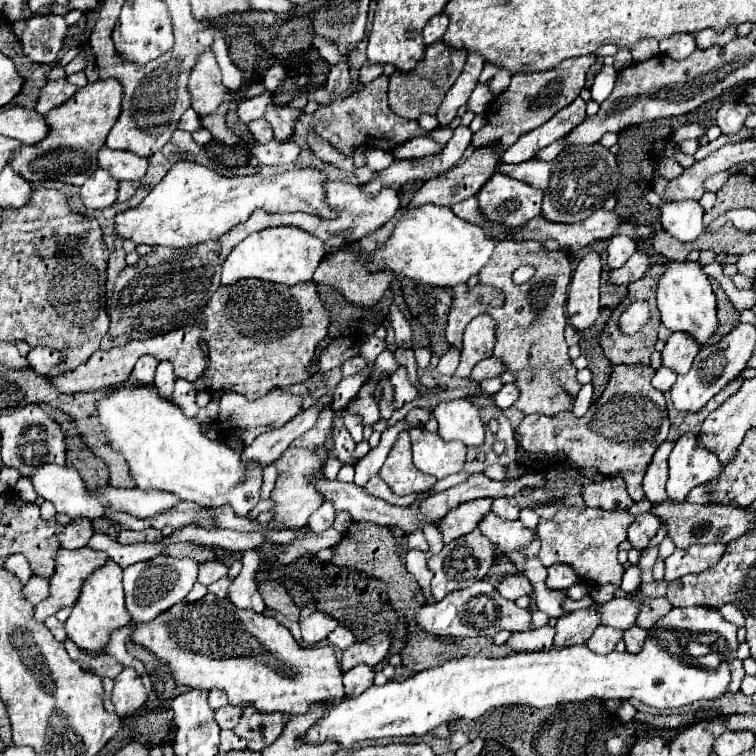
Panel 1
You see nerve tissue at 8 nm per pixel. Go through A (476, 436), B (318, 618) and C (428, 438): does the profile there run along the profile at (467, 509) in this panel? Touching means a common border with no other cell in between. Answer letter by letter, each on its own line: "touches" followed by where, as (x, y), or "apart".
A: apart
B: apart
C: apart

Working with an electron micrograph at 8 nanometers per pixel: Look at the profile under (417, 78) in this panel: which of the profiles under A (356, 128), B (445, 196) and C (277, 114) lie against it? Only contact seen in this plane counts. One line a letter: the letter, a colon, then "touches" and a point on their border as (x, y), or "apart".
A: touches (391, 108)
B: apart
C: apart

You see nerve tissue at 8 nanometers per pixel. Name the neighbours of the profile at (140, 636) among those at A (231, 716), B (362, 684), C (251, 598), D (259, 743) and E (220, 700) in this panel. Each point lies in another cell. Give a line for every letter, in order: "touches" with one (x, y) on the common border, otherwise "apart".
A: touches (235, 704)
B: touches (343, 685)
C: touches (243, 608)
D: touches (265, 712)
E: touches (222, 690)

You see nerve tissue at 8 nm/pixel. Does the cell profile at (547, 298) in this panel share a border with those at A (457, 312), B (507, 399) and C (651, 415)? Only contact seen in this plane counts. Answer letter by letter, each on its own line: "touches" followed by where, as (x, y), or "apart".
A: touches (495, 288)
B: touches (519, 392)
C: touches (548, 414)

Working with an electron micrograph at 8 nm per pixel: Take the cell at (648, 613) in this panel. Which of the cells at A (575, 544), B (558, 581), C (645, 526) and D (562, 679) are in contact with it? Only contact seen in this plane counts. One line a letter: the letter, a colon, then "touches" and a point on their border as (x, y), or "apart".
A: apart
B: apart
C: apart
D: touches (660, 618)

